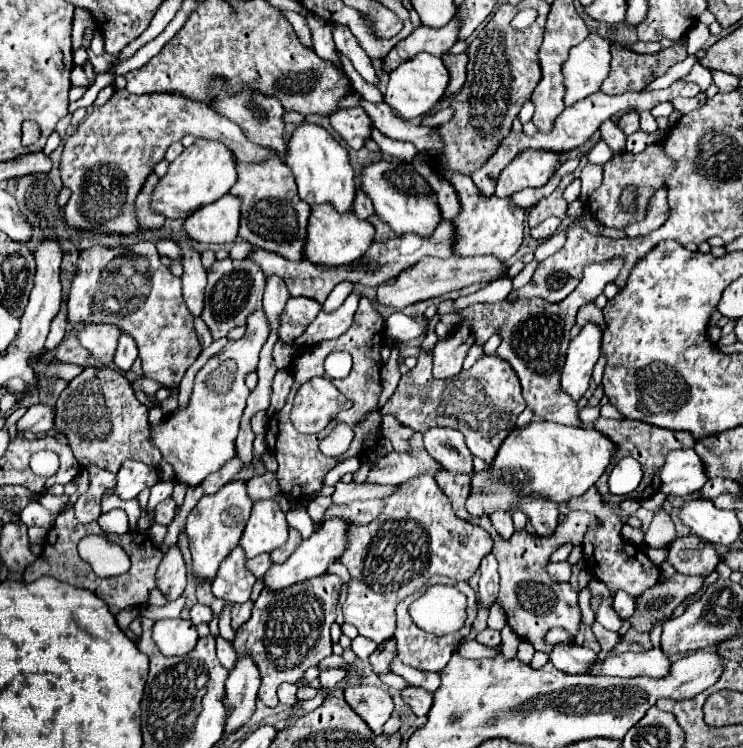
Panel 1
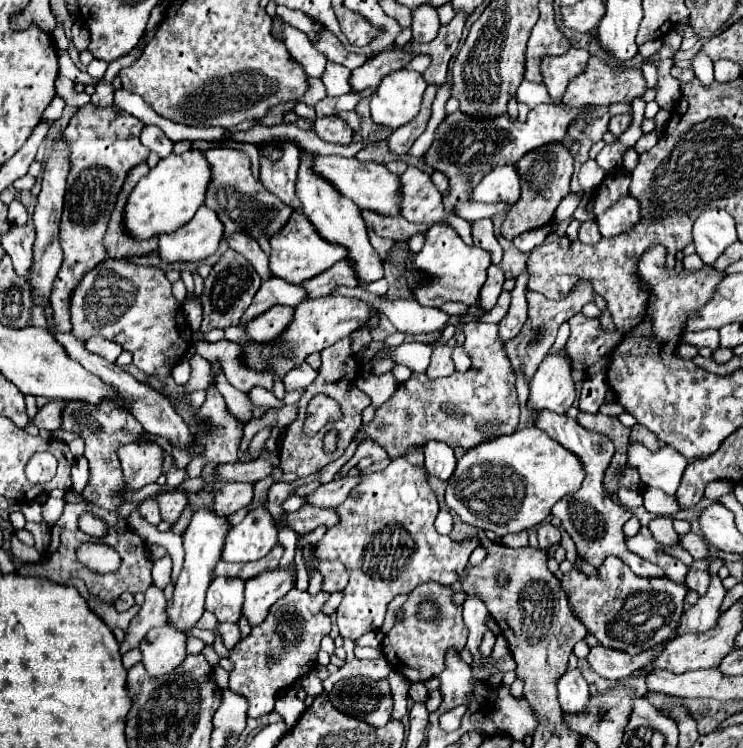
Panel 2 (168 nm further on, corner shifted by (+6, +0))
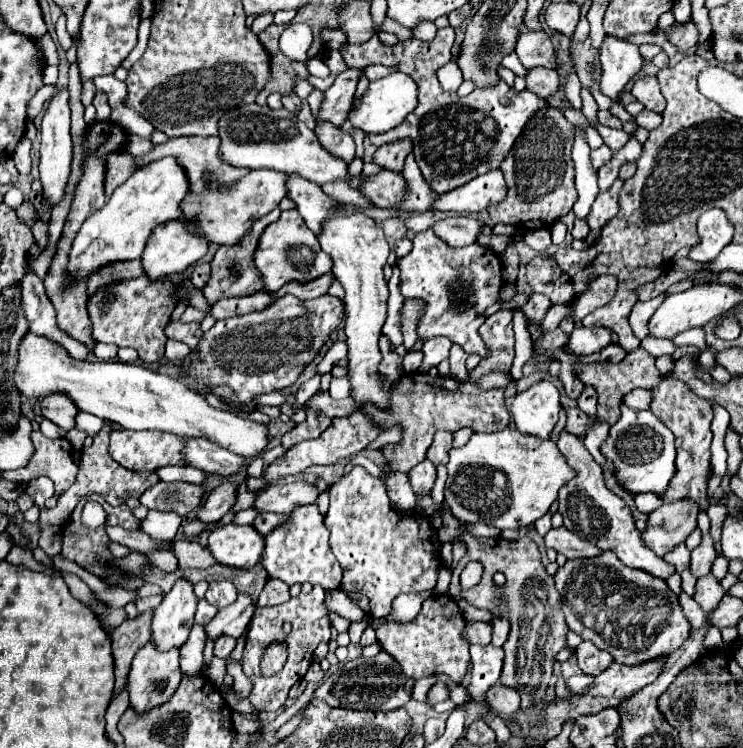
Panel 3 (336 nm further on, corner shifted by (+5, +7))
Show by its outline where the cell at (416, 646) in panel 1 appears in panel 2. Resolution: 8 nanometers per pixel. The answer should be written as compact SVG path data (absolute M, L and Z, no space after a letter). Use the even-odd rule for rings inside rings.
M420 583L402 605L402 619L392 627L392 631L382 641L382 653L388 659L388 663L402 673L408 681L426 681L432 677L438 677L438 673L444 669L444 653L448 647L462 649L466 645L468 629L462 621L462 607L452 601L452 587L446 587L442 583ZM422 599L434 599L440 605L440 619L438 623L422 623L416 617L418 601Z

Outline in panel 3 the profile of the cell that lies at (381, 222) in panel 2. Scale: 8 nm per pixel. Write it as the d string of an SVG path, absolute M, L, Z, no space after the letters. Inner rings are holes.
M453 216L453 218L445 218L441 222L437 222L433 226L435 234L447 242L449 246L469 246L475 244L479 234L481 234L483 222L471 218L471 216Z

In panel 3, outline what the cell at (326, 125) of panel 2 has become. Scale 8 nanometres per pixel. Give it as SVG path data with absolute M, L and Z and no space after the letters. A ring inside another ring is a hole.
M319 124L319 128L315 128L315 132L317 132L323 148L327 148L327 152L331 152L333 156L351 164L351 160L355 156L355 144L353 144L351 134L343 132L341 128L335 128L333 124Z

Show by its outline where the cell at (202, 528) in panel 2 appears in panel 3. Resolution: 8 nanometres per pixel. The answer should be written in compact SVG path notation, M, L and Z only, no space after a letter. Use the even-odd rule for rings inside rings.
M177 580L173 590L163 596L163 602L153 612L151 642L163 652L181 648L193 626L195 608L197 598L193 594L193 584L187 580Z

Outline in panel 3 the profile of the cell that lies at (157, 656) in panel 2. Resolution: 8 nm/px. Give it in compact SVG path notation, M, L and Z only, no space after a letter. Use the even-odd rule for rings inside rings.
M145 644L143 650L139 650L135 654L131 672L129 672L127 692L129 692L131 710L141 716L143 712L149 712L151 708L157 708L159 704L163 704L167 698L171 700L181 678L183 678L183 674L179 670L179 650L177 648L173 648L169 652L161 652L155 648L155 644Z

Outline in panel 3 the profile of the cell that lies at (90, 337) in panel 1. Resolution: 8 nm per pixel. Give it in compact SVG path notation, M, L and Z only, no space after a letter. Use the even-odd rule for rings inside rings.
M95 344L95 356L103 360L115 360L117 358L117 346L115 344Z

